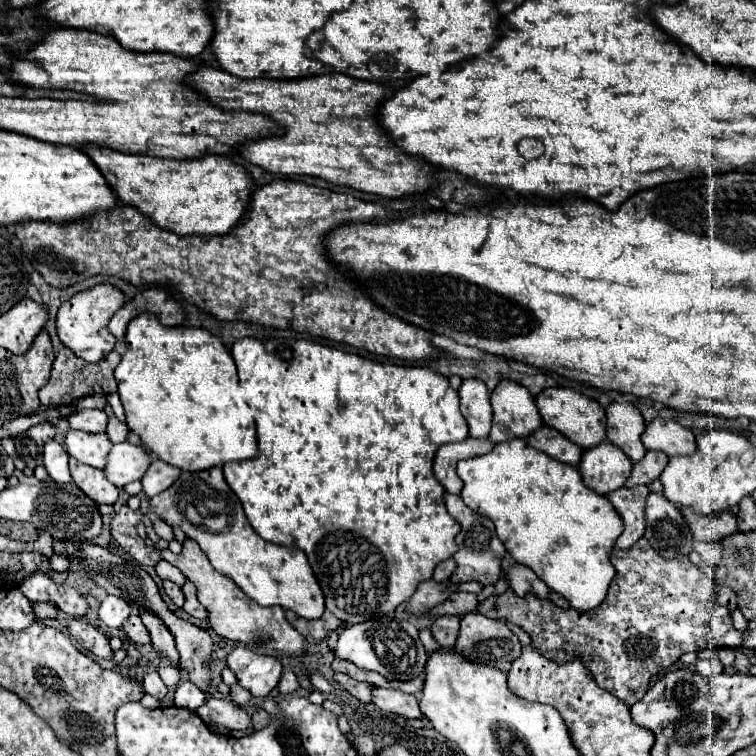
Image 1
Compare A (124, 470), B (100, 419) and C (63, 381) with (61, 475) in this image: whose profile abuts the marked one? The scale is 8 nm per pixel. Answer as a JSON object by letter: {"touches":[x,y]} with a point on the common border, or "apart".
{"A":"apart","B":"apart","C":"apart"}

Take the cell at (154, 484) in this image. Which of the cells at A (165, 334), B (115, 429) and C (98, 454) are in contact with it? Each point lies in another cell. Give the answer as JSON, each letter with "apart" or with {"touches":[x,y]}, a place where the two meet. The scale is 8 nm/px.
{"A":{"touches":[169,463]},"B":"apart","C":"apart"}

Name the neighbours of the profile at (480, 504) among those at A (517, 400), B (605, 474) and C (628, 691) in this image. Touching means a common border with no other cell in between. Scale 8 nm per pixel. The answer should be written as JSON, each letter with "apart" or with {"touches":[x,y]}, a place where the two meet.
{"A":{"touches":[510,440]},"B":{"touches":[587,485]},"C":{"touches":[606,592]}}

